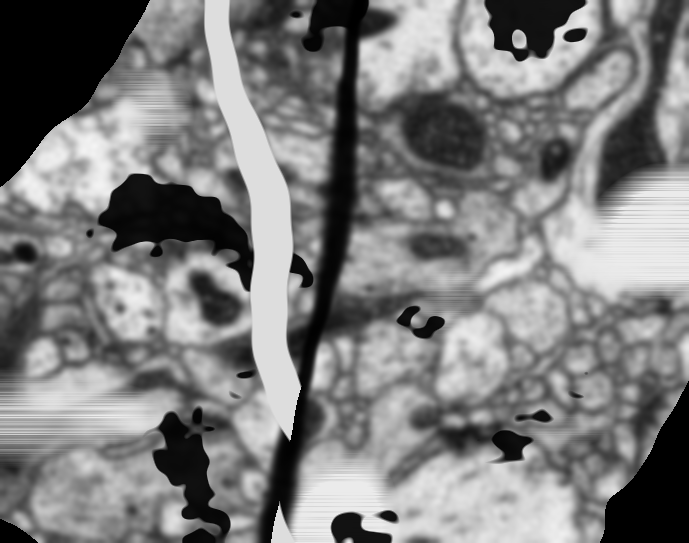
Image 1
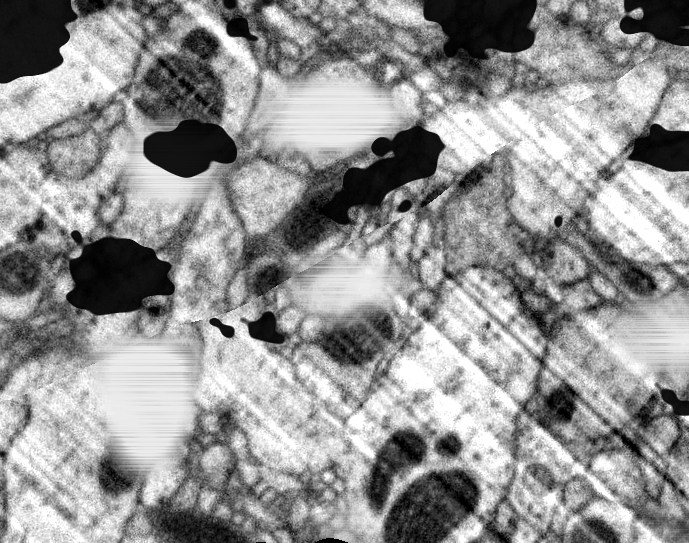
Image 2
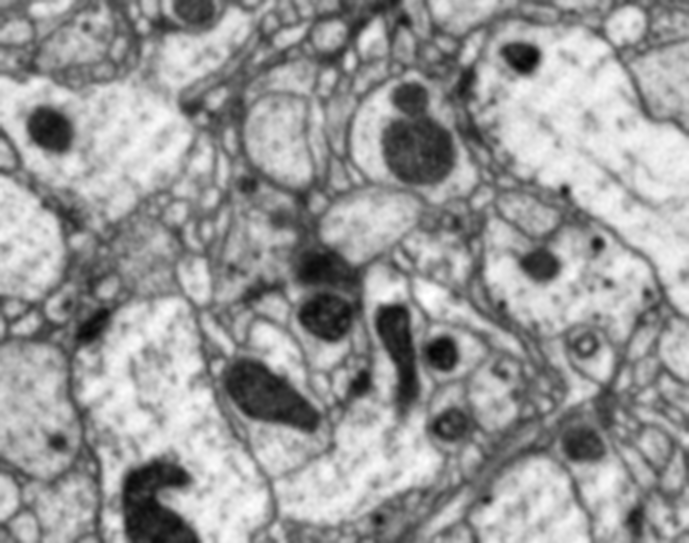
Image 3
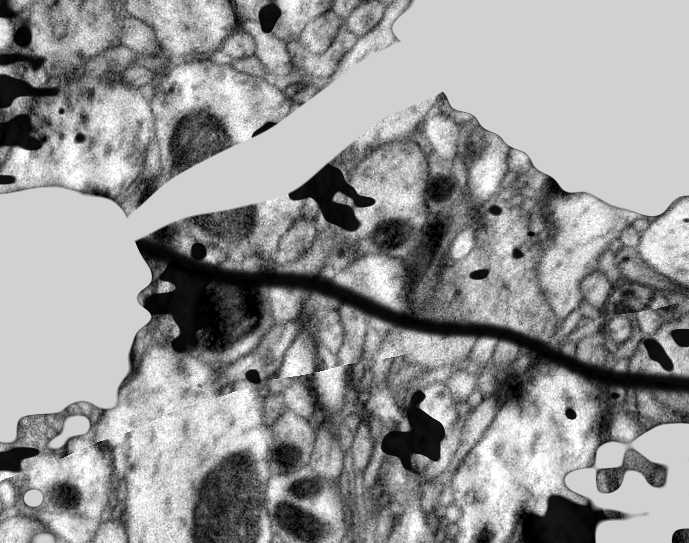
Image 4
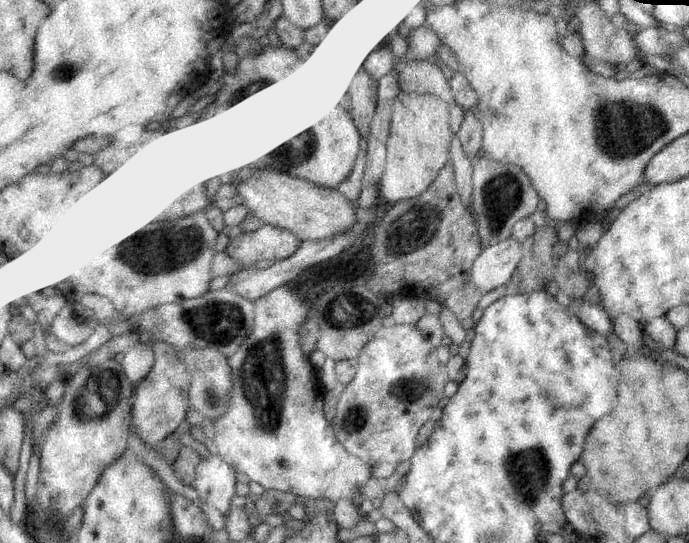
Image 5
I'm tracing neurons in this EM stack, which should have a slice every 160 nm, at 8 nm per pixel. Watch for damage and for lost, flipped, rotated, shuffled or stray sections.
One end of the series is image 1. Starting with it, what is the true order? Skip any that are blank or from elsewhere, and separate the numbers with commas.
1, 5, 3, 2, 4

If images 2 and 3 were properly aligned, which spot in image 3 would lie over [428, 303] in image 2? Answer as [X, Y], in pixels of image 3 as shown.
[195, 343]

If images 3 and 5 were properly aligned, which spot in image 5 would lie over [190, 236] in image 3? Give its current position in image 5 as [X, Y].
[501, 240]

